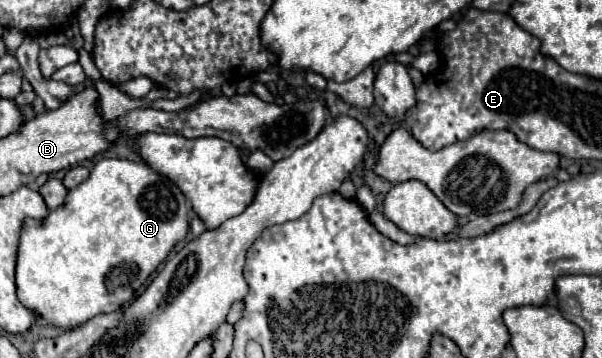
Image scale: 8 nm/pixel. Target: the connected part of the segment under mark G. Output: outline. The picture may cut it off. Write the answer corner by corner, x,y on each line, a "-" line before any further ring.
101,159
81,187
67,193
65,203
47,215
43,223
25,219
19,257
17,257
17,293
25,307
39,311
41,319
73,329
101,313
113,313
129,303
143,285
155,275
177,243
189,231
189,209
181,189
167,177
155,173
145,163
127,159

